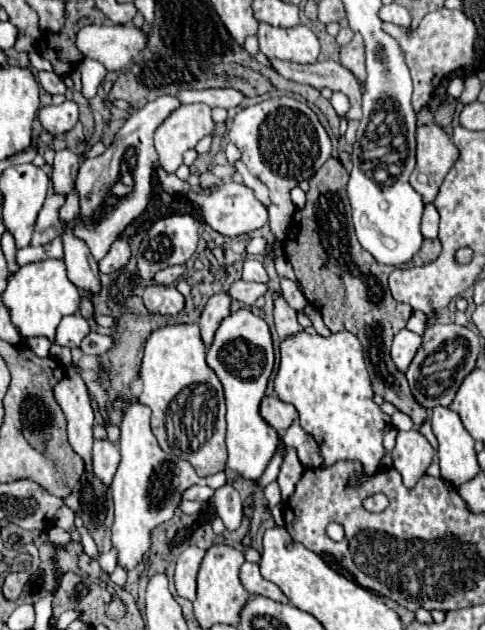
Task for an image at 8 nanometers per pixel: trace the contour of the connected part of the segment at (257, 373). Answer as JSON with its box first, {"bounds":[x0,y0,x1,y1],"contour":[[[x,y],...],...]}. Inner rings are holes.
{"bounds":[207,309,277,485],"contour":[[[249,309],[233,311],[217,329],[215,341],[207,351],[207,365],[217,373],[225,389],[227,403],[227,467],[243,479],[259,485],[259,479],[277,449],[277,433],[259,415],[259,403],[265,395],[273,371],[273,345],[267,323]]]}

